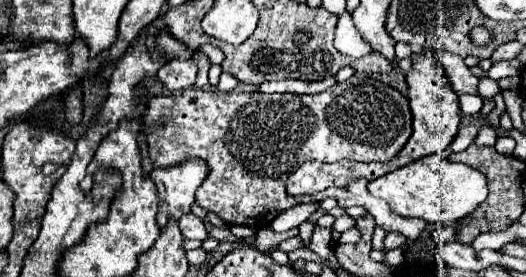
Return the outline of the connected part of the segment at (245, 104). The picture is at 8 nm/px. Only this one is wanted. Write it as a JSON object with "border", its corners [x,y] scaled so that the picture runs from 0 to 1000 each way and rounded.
{"border":[[[673,267],[658,296],[643,296],[631,318],[608,339],[502,339],[502,332],[414,332],[414,325],[380,325],[357,318],[331,347],[293,347],[281,361],[281,419],[274,426],[278,455],[278,520],[281,563],[293,606],[338,599],[350,578],[388,578],[395,599],[395,635],[376,671],[373,736],[388,758],[414,773],[430,809],[460,809],[479,823],[510,816],[525,773],[544,751],[555,751],[574,729],[608,729],[616,715],[639,715],[650,751],[688,744],[711,787],[715,809],[734,838],[753,830],[776,859],[776,874],[798,859],[810,801],[776,794],[741,758],[730,722],[707,715],[692,671],[692,650],[669,657],[662,679],[624,679],[593,708],[551,708],[544,693],[544,650],[563,621],[578,578],[605,578],[633,588],[650,574],[679,585],[738,585],[783,491],[783,404],[779,368],[757,325],[688,274]]]}

